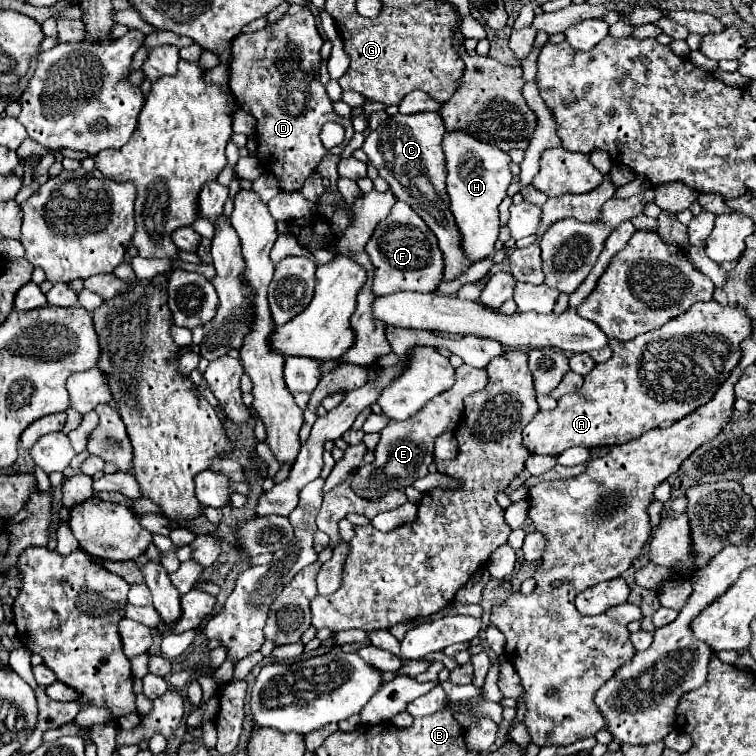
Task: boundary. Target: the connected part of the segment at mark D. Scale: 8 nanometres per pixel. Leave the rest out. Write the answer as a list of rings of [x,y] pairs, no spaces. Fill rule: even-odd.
[[[289,3],[287,13],[277,23],[267,25],[255,33],[239,33],[239,37],[235,37],[231,41],[231,71],[229,71],[231,93],[235,95],[239,107],[257,119],[257,143],[259,143],[257,157],[267,171],[277,175],[283,191],[299,191],[303,181],[315,171],[315,167],[327,153],[327,149],[323,147],[321,137],[319,137],[321,127],[327,121],[335,121],[345,127],[343,143],[333,147],[331,153],[341,153],[355,133],[353,123],[349,119],[335,115],[335,111],[331,107],[331,99],[319,81],[319,63],[321,63],[319,49],[321,49],[321,45],[323,45],[323,39],[317,31],[313,13],[309,11],[309,7],[295,5],[295,3]]]

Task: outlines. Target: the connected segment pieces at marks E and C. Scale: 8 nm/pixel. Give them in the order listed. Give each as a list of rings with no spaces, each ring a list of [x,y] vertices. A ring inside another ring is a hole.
[[[461,365],[457,369],[457,383],[433,397],[419,413],[405,421],[389,421],[387,427],[381,431],[381,441],[375,447],[375,461],[369,465],[361,465],[357,473],[353,475],[353,489],[357,495],[375,501],[383,497],[391,489],[405,489],[409,487],[415,479],[427,475],[427,467],[433,461],[433,447],[435,447],[435,437],[441,435],[443,431],[455,431],[455,423],[459,423],[463,415],[463,399],[479,391],[487,385],[487,373],[485,369],[475,369],[471,365]]]
[[[437,111],[415,113],[415,115],[391,115],[365,139],[363,151],[379,169],[379,175],[389,183],[393,195],[411,205],[413,211],[429,225],[439,241],[439,249],[445,261],[443,281],[453,281],[461,277],[475,261],[465,261],[465,251],[461,249],[461,233],[457,233],[457,223],[449,209],[449,197],[445,191],[445,155],[441,151],[441,139],[445,133],[443,119]]]

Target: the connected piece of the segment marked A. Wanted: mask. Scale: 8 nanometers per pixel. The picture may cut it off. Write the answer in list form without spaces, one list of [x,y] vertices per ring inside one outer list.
[[[717,301],[697,303],[681,317],[667,321],[653,333],[643,333],[633,341],[609,341],[613,351],[611,359],[597,363],[591,373],[585,375],[585,383],[577,393],[569,393],[557,401],[553,411],[539,411],[531,423],[523,429],[523,445],[529,453],[537,455],[561,455],[573,445],[581,447],[605,447],[621,445],[649,429],[659,427],[663,421],[679,421],[693,413],[697,407],[711,401],[713,393],[729,377],[737,361],[741,359],[739,343],[751,335],[751,319],[737,307],[721,307]]]

